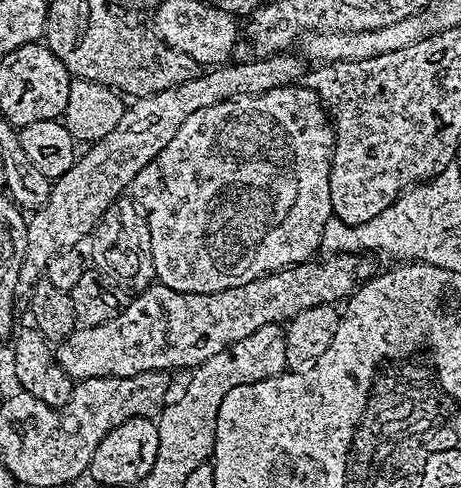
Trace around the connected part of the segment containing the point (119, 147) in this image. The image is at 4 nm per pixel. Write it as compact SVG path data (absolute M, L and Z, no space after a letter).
M294 52L274 53L268 57L251 59L246 62L236 64L228 62L211 67L203 71L196 79L186 81L160 93L135 99L125 109L118 126L106 138L91 143L87 147L89 149L86 154L83 153L70 170L55 179L45 204L31 213L33 216L30 216L28 220L30 243L27 246L27 257L24 260L23 277L27 281L30 279L30 282L38 280L59 249L69 248L74 242L87 239L95 231L109 206L125 193L123 191L128 184L135 183L141 170L174 140L175 134L178 134L181 129L181 124L186 122L191 114L197 113L200 109L208 109L210 106L217 105L218 102L234 100L237 96L256 96L274 89L291 87L303 77L301 75L306 70L303 60L294 55Z

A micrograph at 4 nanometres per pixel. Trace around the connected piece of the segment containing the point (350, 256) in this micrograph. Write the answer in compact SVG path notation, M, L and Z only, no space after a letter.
M342 252L327 258L329 260L309 258L291 268L281 268L269 276L246 282L246 286L234 286L230 290L217 292L184 292L171 283L149 283L145 287L149 288L141 296L132 299L122 314L118 314L118 318L110 318L110 322L101 324L80 326L71 332L63 341L64 360L77 372L77 377L86 380L99 376L139 376L141 372L164 372L168 368L196 369L236 340L246 338L260 329L267 329L275 320L288 320L291 316L296 318L308 308L319 304L336 304L351 297L363 281L371 280L374 275L367 255Z

